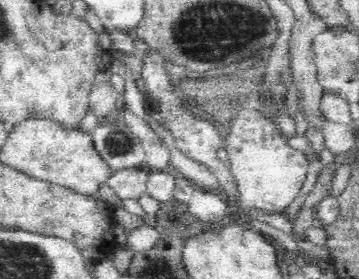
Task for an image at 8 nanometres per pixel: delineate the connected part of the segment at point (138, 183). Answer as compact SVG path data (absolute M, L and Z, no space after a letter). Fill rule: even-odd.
M146 167L138 169L122 168L112 173L107 184L118 196L118 200L135 199L139 201L140 196L147 190L147 180L150 170Z

